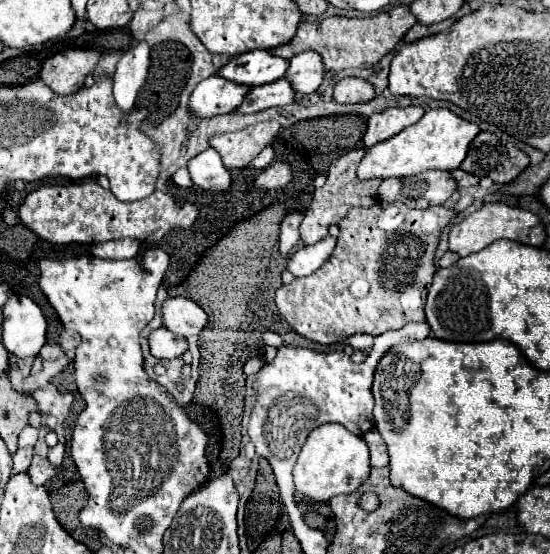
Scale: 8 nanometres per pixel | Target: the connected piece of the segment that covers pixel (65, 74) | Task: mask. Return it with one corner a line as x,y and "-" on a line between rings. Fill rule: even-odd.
67,49
49,57
39,77
51,87
57,95
69,95
83,87
85,75
93,71
99,61
99,51
95,49

